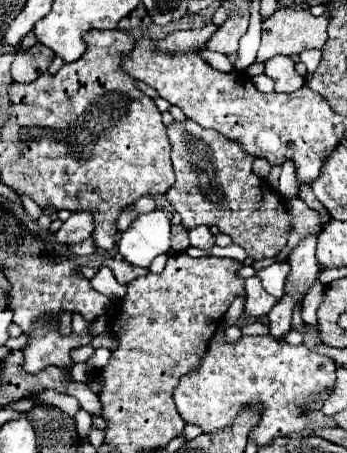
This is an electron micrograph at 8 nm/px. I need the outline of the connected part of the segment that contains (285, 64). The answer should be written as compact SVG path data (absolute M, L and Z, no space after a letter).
M272 57L264 63L264 73L276 81L276 91L292 93L304 85L304 79L296 73L294 61L290 57Z

